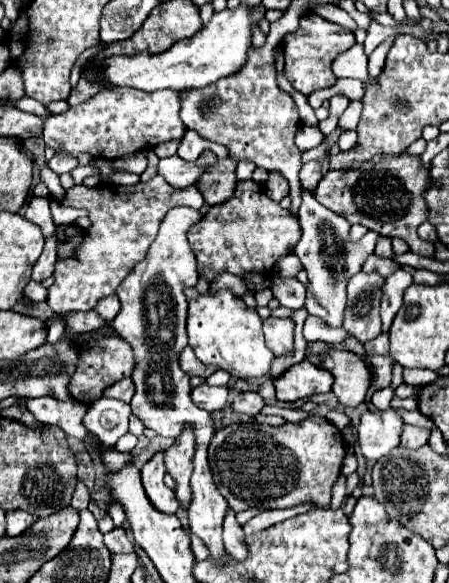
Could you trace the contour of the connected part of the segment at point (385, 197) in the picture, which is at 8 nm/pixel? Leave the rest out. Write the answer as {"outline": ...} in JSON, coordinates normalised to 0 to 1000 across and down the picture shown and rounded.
{"outline":[[[898,259],[875,269],[808,276],[795,290],[733,290],[702,321],[702,338],[715,352],[768,372],[777,383],[804,383],[853,407],[893,407],[911,417],[920,434],[960,441],[964,420],[933,410],[929,403],[929,389],[955,376],[947,345],[947,331],[955,321],[955,286],[947,286],[933,269]]]}

